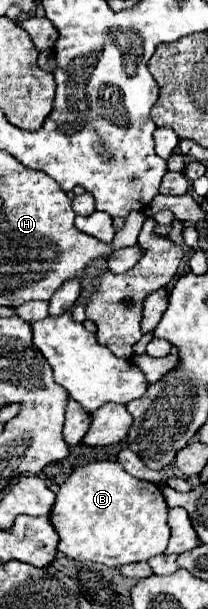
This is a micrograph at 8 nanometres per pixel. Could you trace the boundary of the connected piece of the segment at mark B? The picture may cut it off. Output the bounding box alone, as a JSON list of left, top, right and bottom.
[50,461,170,567]

